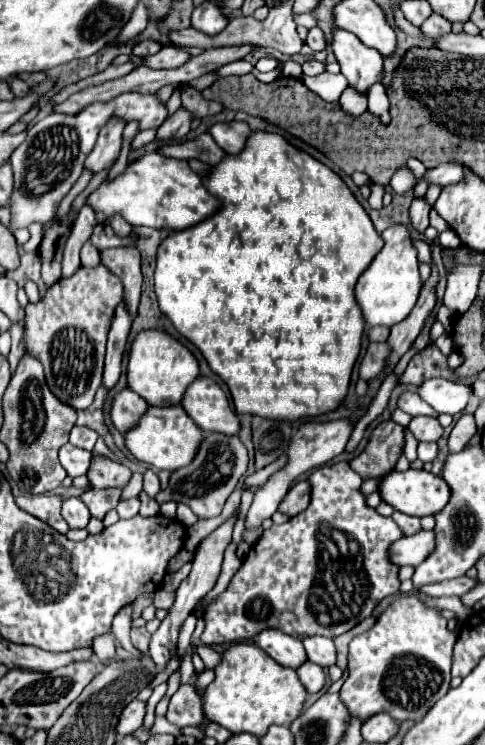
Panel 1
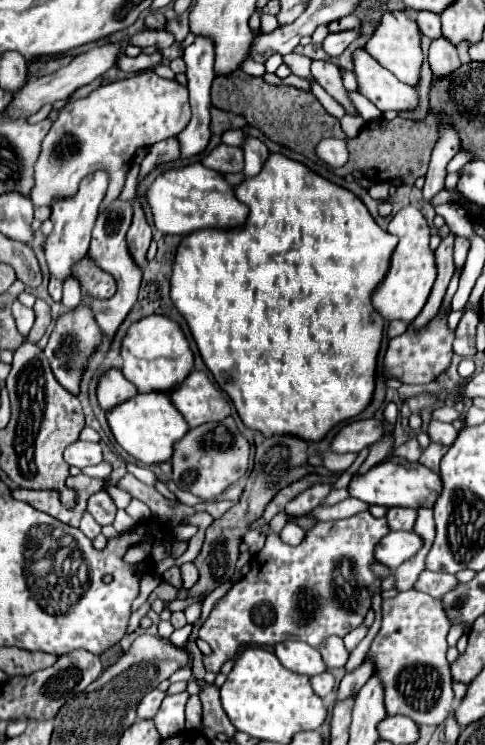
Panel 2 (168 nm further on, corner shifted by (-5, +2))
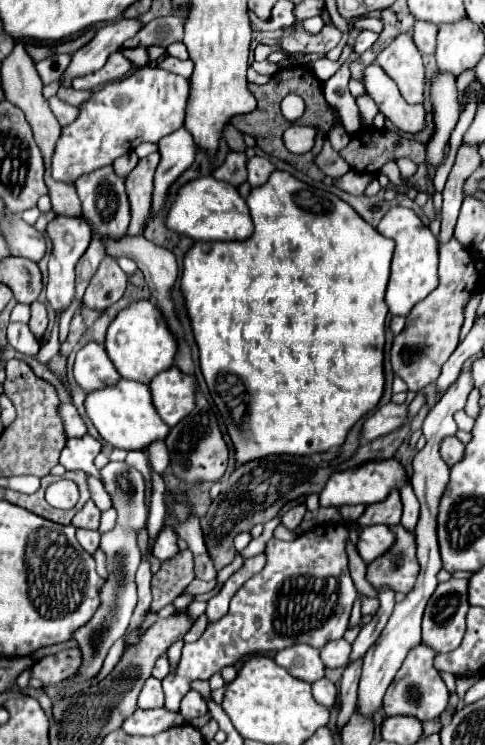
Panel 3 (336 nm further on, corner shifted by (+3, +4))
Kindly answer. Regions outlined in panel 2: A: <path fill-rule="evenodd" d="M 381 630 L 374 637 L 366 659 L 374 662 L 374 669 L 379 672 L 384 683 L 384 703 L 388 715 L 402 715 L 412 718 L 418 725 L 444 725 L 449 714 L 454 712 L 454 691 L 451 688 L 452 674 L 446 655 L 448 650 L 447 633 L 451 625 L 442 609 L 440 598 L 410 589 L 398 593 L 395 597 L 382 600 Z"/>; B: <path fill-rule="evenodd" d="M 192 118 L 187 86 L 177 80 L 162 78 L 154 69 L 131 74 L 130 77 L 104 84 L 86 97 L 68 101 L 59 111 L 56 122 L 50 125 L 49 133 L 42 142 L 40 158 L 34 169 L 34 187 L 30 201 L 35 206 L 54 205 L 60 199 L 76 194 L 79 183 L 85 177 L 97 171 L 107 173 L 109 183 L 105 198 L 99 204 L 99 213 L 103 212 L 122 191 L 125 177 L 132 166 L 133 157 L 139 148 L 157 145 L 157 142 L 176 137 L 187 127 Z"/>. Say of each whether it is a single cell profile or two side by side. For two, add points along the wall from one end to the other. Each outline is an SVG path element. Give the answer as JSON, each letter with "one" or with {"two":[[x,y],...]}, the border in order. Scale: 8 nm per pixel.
{"A":"one","B":"one"}

